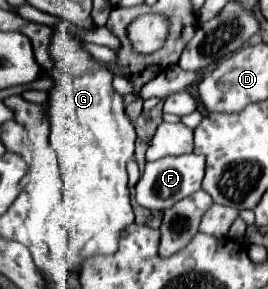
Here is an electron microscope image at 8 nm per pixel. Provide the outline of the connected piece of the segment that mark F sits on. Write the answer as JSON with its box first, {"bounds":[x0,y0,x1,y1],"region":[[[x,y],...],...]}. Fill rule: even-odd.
{"bounds":[135,154,205,210],"region":[[[181,154],[181,156],[165,156],[155,162],[147,162],[145,172],[141,180],[137,182],[135,200],[149,210],[167,210],[175,202],[183,200],[185,196],[191,196],[201,188],[205,176],[205,156],[201,154]]]}

